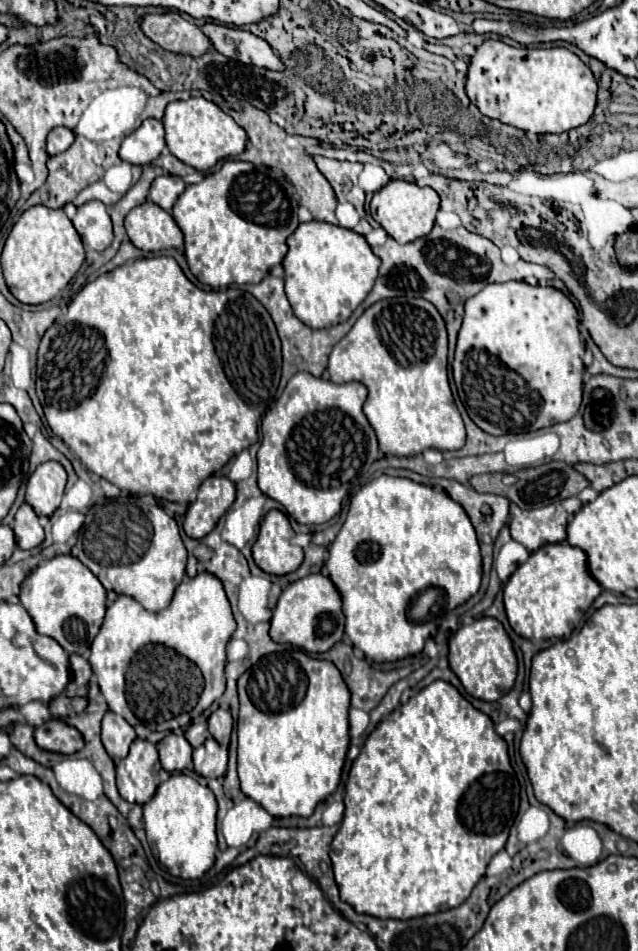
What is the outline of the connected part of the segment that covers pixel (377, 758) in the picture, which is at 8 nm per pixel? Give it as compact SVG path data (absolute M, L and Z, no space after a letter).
M438 679L438 681L430 683L428 687L424 687L422 691L418 691L408 703L404 703L396 711L392 711L368 735L358 759L352 763L348 783L346 783L344 805L346 805L344 819L340 823L340 829L338 829L332 845L330 845L330 859L332 859L336 885L340 889L340 899L346 901L356 913L366 913L366 915L380 917L380 919L412 919L412 917L422 917L422 915L458 907L460 903L464 903L470 897L470 891L474 889L474 885L484 877L484 871L486 871L490 859L498 851L502 851L508 841L510 827L514 825L518 807L520 807L520 783L510 765L508 745L496 733L492 719L486 713L478 711L468 699L464 699L452 683Z

